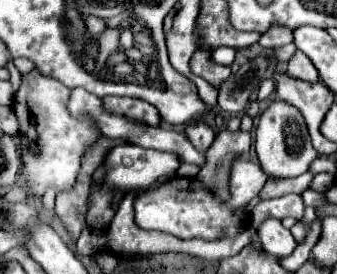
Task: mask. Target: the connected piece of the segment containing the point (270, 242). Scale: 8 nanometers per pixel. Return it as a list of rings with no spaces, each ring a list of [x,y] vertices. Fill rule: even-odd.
[[[267,219],[259,229],[259,239],[263,243],[263,249],[273,255],[273,257],[289,257],[291,251],[295,251],[297,241],[291,235],[289,229],[285,229],[281,225],[281,221],[275,219]]]

